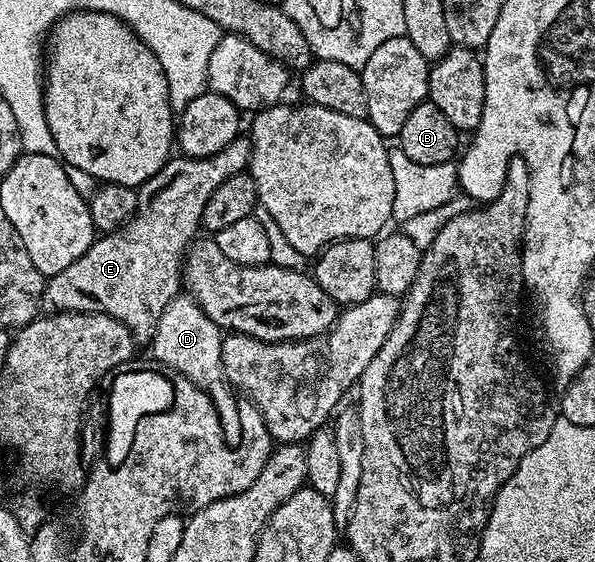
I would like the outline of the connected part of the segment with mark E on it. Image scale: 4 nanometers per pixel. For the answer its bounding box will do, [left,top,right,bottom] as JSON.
[40,137,250,344]

